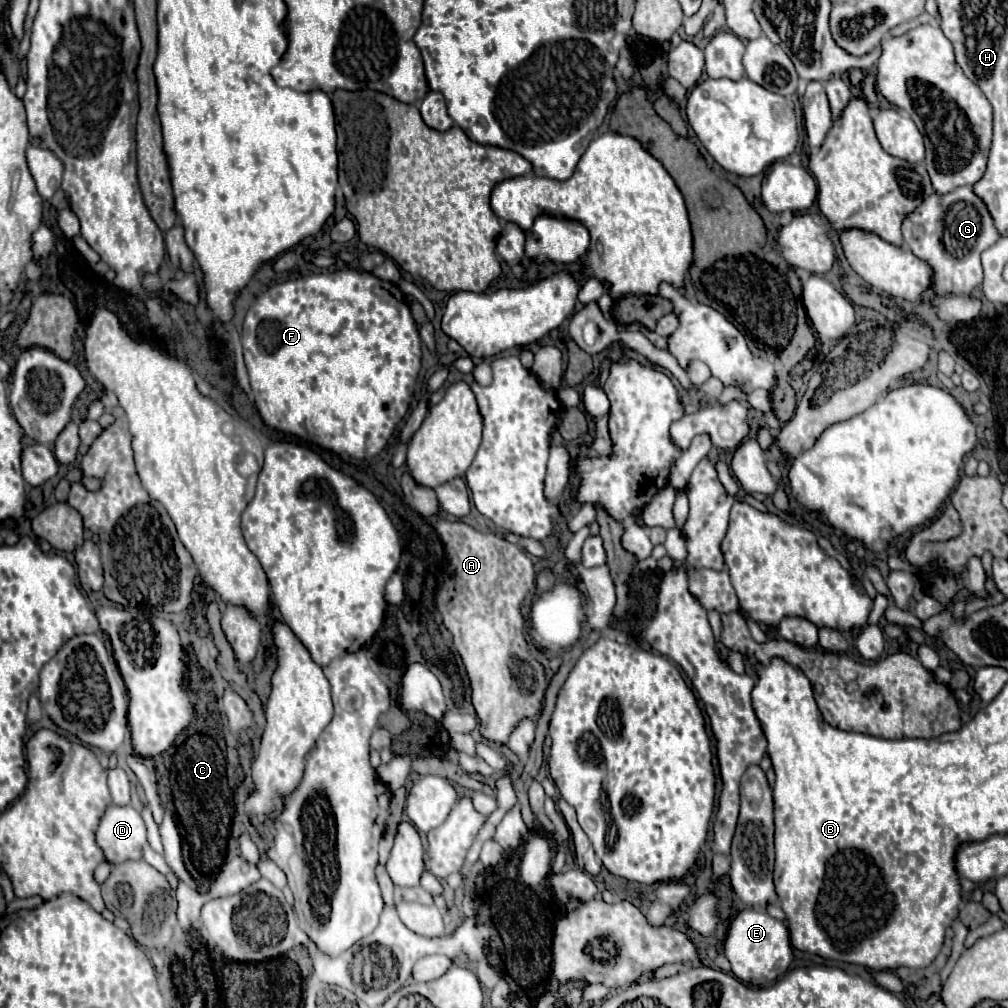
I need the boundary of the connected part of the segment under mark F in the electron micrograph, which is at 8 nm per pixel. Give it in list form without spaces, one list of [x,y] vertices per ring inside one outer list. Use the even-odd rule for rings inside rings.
[[[347,268],[347,270],[339,270],[339,272],[331,272],[331,274],[313,274],[313,276],[303,276],[297,280],[283,282],[283,284],[275,284],[263,296],[259,296],[255,300],[255,304],[249,308],[241,334],[243,334],[243,340],[241,340],[243,354],[245,354],[247,372],[249,372],[251,392],[255,396],[255,406],[257,406],[261,418],[265,420],[265,424],[269,424],[275,430],[299,436],[307,442],[313,442],[313,444],[333,450],[337,454],[349,454],[353,458],[369,458],[383,450],[383,446],[391,438],[395,426],[407,412],[407,406],[411,402],[411,394],[415,388],[415,380],[417,380],[419,368],[421,368],[421,338],[417,332],[417,324],[411,316],[409,304],[405,300],[405,294],[397,286],[379,280],[371,272]]]

